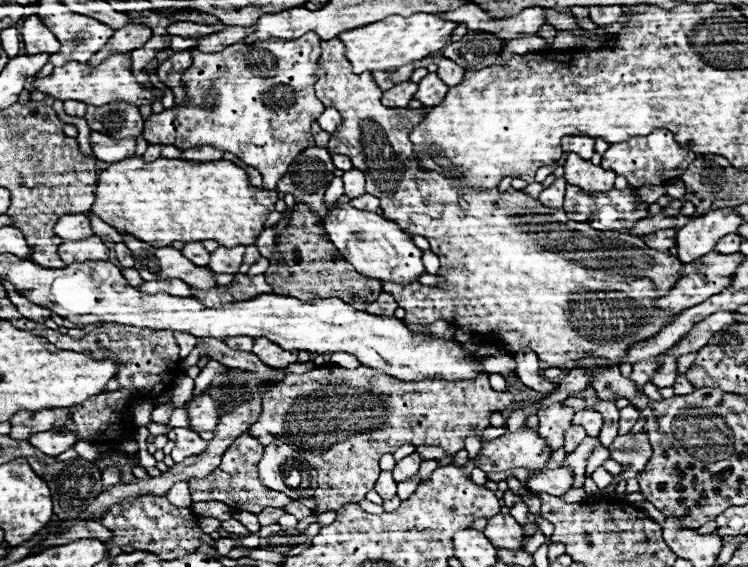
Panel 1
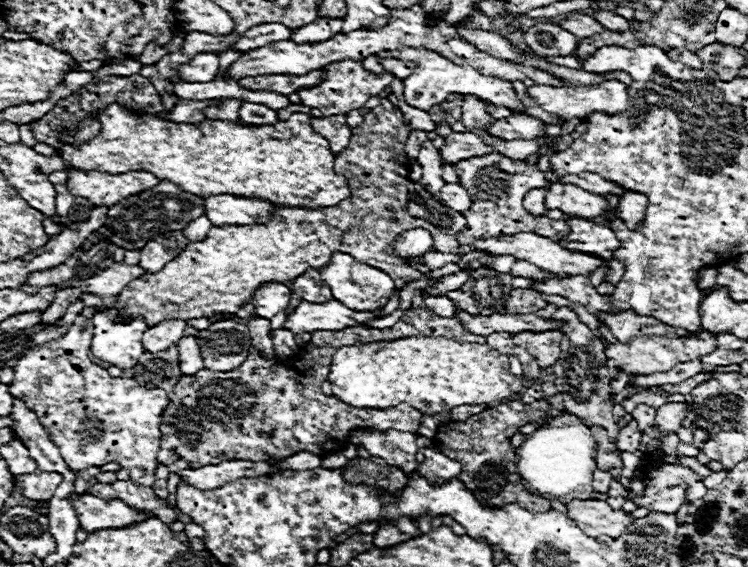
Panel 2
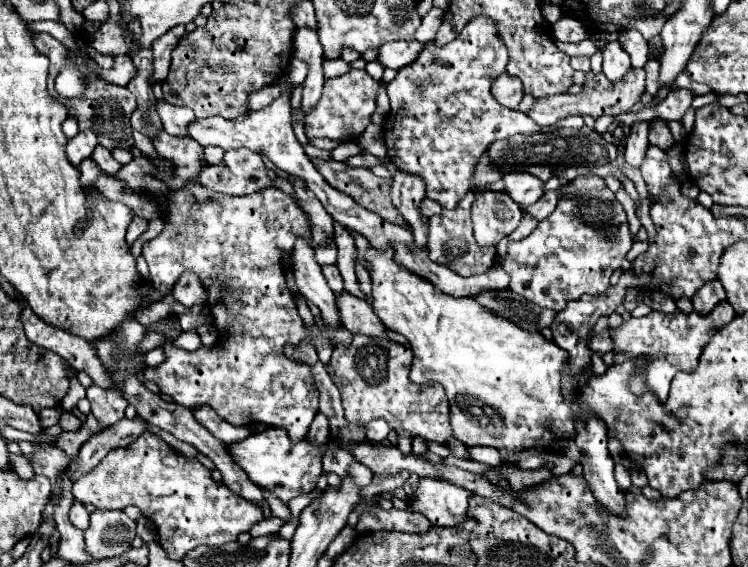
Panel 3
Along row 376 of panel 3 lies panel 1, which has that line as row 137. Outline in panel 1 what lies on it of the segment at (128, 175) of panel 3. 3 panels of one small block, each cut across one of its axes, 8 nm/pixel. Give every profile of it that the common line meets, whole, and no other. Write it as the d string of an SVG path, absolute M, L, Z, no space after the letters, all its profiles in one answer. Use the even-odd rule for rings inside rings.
M304 34L304 38L298 38L298 40L292 40L292 42L288 42L288 40L268 40L268 42L254 42L254 44L238 42L238 44L228 46L226 50L214 52L214 54L206 54L206 52L198 52L198 50L190 50L190 52L192 52L192 66L184 72L184 78L182 78L184 90L186 90L186 96L188 96L186 98L186 106L172 108L172 110L166 110L162 114L152 114L146 120L144 138L150 144L172 144L172 146L176 146L180 150L188 150L188 146L220 146L220 150L234 154L246 166L252 166L252 168L260 170L266 190L276 190L276 182L286 174L288 166L300 154L300 150L306 150L306 146L314 146L314 138L312 138L310 126L324 112L324 104L314 94L314 82L316 82L314 70L318 68L318 58L320 58L320 38L316 38L316 34Z

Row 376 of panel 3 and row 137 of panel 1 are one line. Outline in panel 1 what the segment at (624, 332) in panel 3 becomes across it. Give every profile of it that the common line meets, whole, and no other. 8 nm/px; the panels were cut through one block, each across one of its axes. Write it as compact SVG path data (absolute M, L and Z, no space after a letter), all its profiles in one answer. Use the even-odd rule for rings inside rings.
M656 128L648 136L634 136L628 142L610 144L610 148L602 154L602 166L616 172L618 176L626 176L632 188L640 188L644 184L664 186L672 178L680 178L694 158L696 154L688 148L682 148L668 130Z

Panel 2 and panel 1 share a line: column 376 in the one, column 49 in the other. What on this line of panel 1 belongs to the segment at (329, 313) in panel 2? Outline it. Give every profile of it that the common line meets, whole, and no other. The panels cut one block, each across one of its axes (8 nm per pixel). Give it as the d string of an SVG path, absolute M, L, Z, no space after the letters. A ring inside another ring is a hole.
M8 282L2 284L8 292L8 298L12 300L12 304L18 308L18 312L28 318L28 320L34 320L34 322L40 322L44 324L48 318L50 318L50 310L44 310L42 306L36 306L34 302L28 302L28 298L24 298L22 294L16 294L14 286L8 286Z

